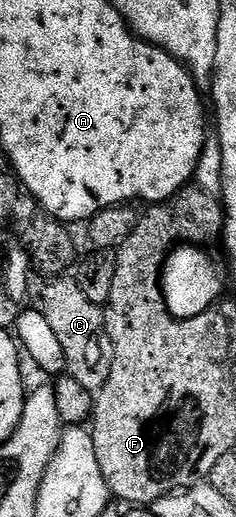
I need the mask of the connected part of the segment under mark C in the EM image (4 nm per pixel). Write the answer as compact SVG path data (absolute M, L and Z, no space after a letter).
M58 275L44 283L39 308L51 331L55 331L59 347L63 347L65 373L74 377L82 387L87 387L89 393L96 395L107 383L113 362L113 344L105 330L105 310L83 295L79 283L72 276Z

